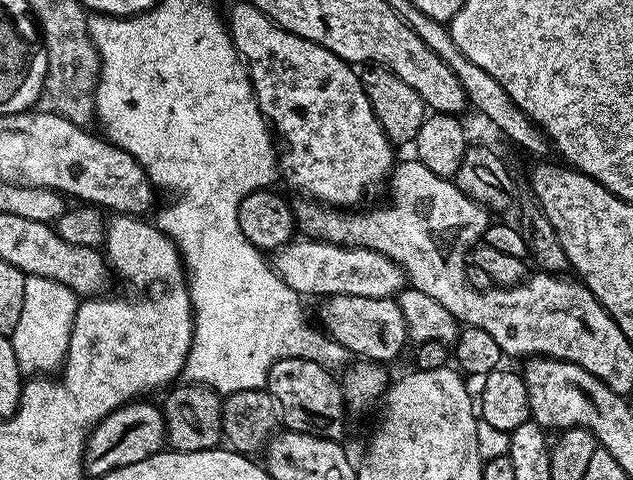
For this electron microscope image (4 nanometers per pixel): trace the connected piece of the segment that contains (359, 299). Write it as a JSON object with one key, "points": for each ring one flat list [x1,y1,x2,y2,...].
{"points":[[334,295,323,298,321,305,324,305,320,309,320,321,324,324,323,332,342,347,349,349,357,358,389,363,388,361,394,360,403,351,404,345,409,344,406,319,400,310,399,300,390,297,366,299,366,295]]}

